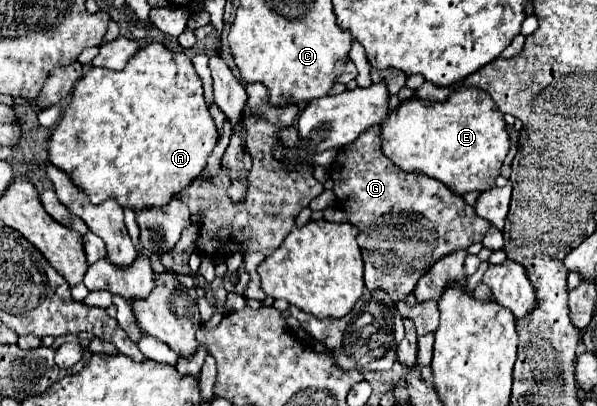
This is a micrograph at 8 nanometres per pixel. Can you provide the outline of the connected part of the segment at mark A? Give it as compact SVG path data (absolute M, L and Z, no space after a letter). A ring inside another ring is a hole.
M150 44L142 50L138 50L134 54L134 58L130 58L130 62L126 64L124 70L120 72L114 72L114 70L106 70L106 68L90 68L74 86L72 90L72 98L68 102L68 106L64 108L62 112L62 118L60 118L60 124L54 126L52 134L48 136L48 142L46 142L46 150L48 150L48 160L50 164L54 164L58 170L66 172L70 182L86 192L90 196L90 202L94 204L102 204L106 202L108 198L114 198L122 208L132 208L132 210L144 210L144 208L154 208L154 206L166 206L180 190L184 190L190 182L194 182L202 170L206 168L206 160L212 152L212 148L216 146L218 142L218 134L216 134L216 126L214 126L214 120L204 104L204 96L202 96L202 80L200 76L194 72L192 68L192 62L190 58L184 54L184 52L170 52L166 50L162 44Z

